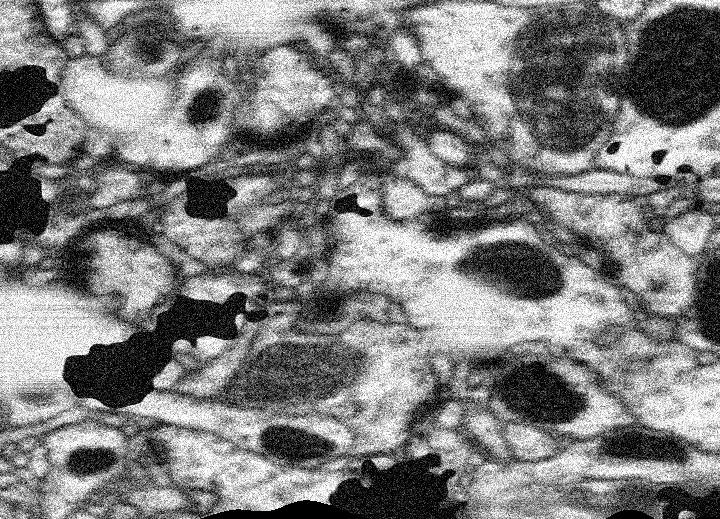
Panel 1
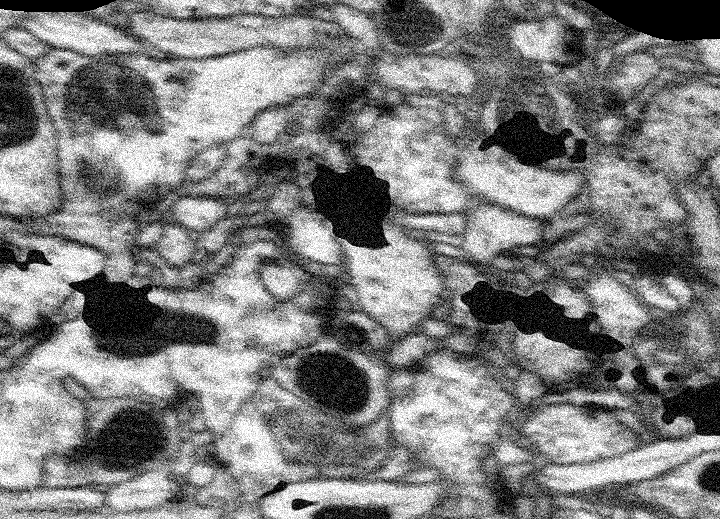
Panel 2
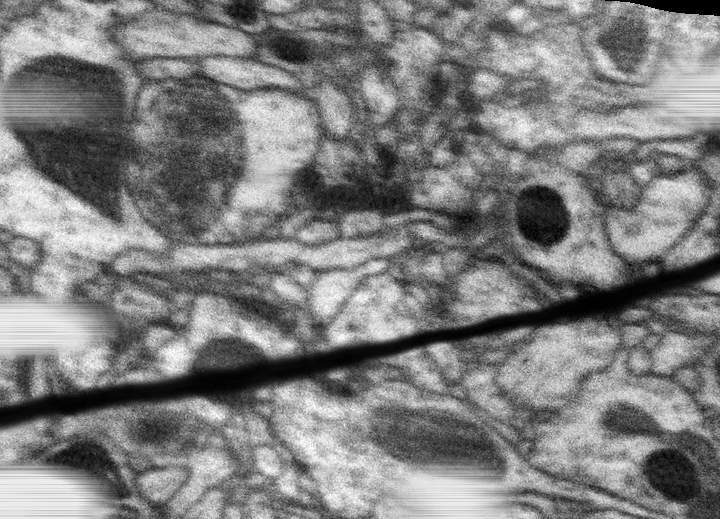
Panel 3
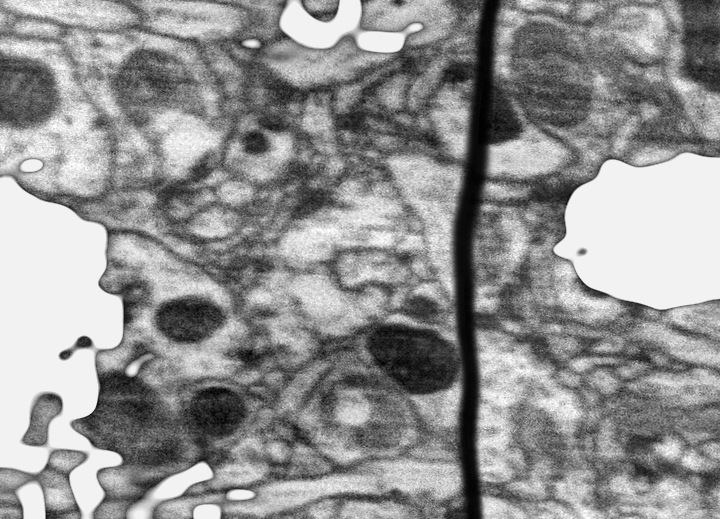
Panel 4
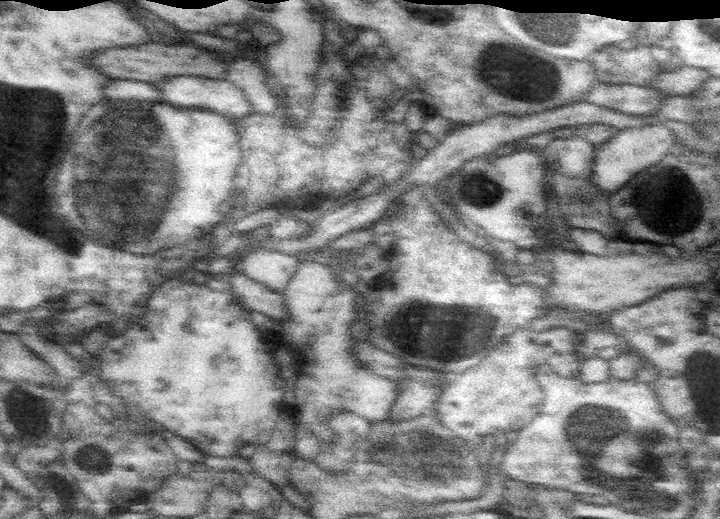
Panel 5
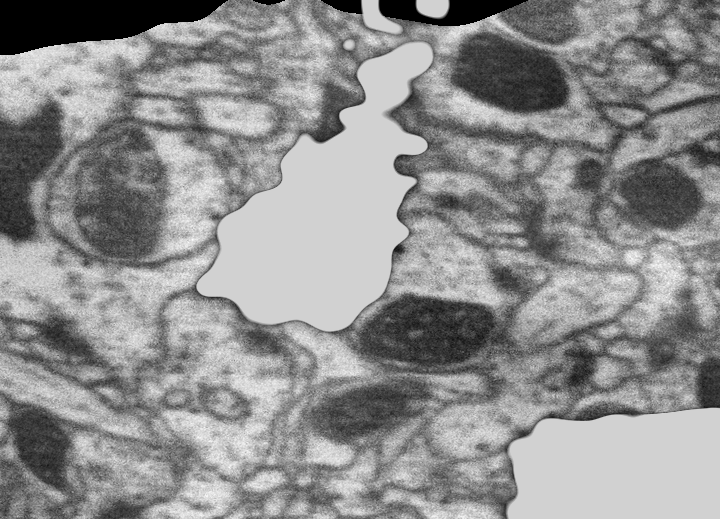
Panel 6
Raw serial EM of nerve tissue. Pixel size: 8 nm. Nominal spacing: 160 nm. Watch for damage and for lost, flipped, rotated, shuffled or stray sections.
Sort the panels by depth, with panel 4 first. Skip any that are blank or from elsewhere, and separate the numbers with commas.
4, 2, 1, 3, 5, 6

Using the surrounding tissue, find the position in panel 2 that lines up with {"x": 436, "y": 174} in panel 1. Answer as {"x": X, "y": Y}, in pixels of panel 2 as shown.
{"x": 234, "y": 236}

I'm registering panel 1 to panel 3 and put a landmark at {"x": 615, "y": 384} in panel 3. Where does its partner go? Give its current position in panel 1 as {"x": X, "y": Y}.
{"x": 104, "y": 310}

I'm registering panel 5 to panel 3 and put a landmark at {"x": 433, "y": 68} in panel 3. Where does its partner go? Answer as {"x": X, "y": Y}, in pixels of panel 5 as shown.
{"x": 358, "y": 59}

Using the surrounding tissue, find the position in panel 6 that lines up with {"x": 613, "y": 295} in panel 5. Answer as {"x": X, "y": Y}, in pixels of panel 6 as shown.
{"x": 614, "y": 292}

